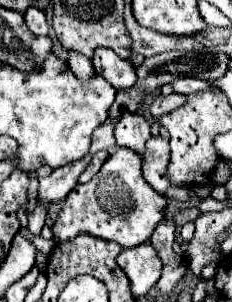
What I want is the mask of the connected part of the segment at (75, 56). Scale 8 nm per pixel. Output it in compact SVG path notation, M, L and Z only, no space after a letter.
M68 50L68 66L72 68L72 72L76 72L76 76L80 76L80 80L88 80L88 76L94 76L96 72L92 72L92 64L90 58L86 58L80 52Z

